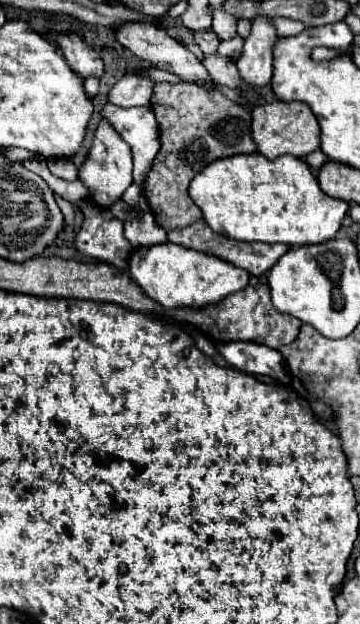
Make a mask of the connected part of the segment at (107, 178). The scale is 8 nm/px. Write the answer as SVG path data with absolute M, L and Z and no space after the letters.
M102 120L98 124L94 144L90 148L88 160L82 164L78 178L84 182L86 188L90 188L90 200L100 206L110 206L112 202L120 200L124 190L132 184L132 152L124 140L120 140L120 134L112 130L112 124L108 120Z

